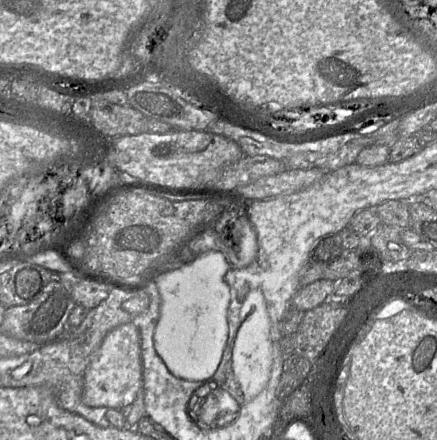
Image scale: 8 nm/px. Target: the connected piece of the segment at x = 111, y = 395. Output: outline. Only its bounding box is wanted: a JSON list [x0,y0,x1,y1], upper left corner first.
[81,322,142,410]

